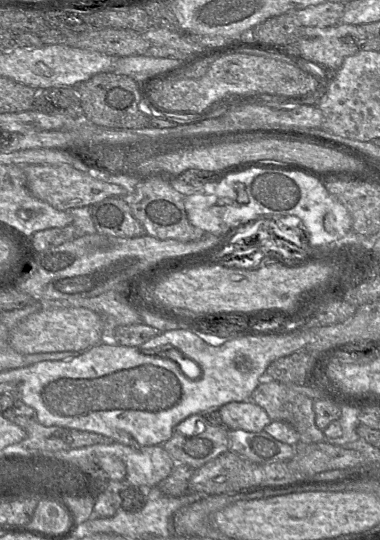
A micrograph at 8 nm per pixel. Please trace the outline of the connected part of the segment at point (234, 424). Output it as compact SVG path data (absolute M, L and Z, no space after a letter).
M253 401L229 402L219 408L223 425L229 430L261 432L271 423L266 411Z

